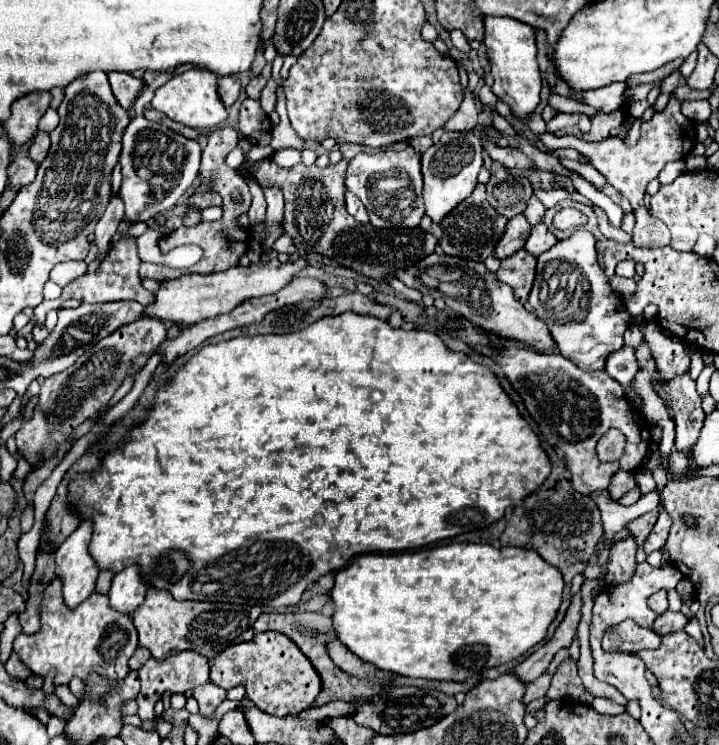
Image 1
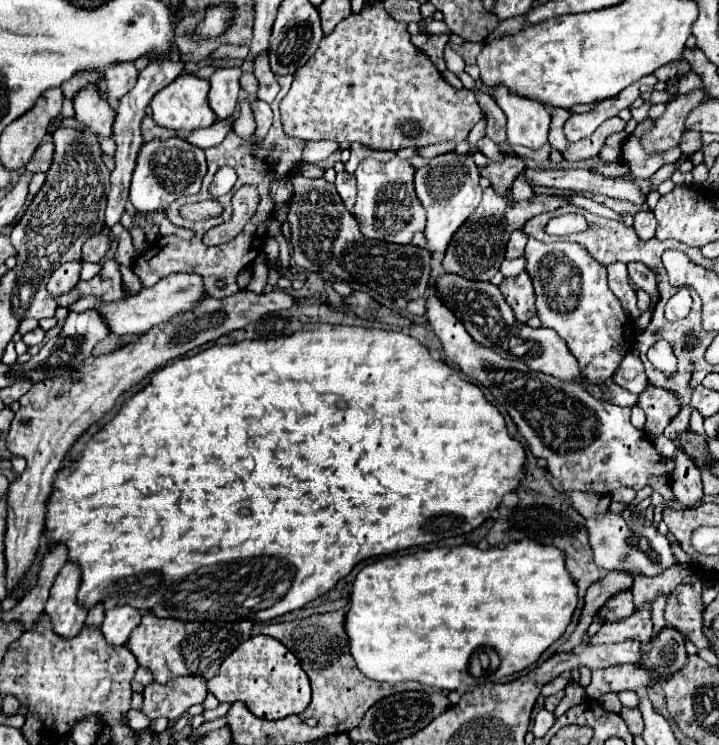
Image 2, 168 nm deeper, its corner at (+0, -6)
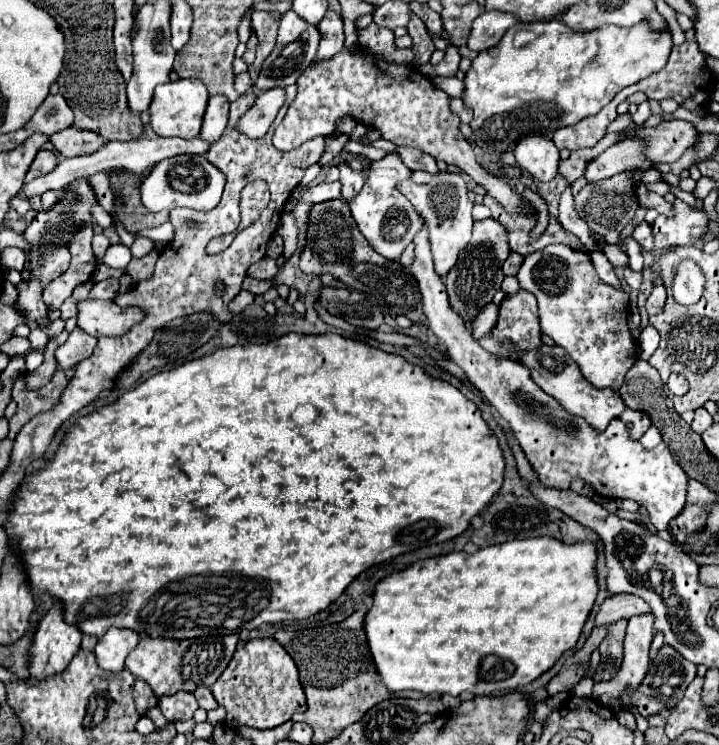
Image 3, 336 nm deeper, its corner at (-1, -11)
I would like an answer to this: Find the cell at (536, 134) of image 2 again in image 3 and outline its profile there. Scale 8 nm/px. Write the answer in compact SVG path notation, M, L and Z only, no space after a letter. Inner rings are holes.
M531 133L521 137L515 143L515 159L517 165L525 171L529 171L539 181L549 181L557 175L557 163L559 163L559 149L551 139L547 139L541 133Z

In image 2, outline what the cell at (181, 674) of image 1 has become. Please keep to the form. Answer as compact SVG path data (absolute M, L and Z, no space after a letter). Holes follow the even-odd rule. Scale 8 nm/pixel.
M200 676L172 678L164 686L160 686L158 682L152 682L144 690L142 712L152 720L164 716L170 722L174 722L182 714L186 714L190 706L202 704L206 694L208 694L206 680Z

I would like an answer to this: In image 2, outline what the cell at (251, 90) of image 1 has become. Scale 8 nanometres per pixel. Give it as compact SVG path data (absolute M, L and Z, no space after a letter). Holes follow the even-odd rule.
M244 72L244 74L242 74L242 78L240 78L240 88L242 88L250 98L254 98L254 94L256 94L256 90L258 90L258 80L254 78L252 72Z

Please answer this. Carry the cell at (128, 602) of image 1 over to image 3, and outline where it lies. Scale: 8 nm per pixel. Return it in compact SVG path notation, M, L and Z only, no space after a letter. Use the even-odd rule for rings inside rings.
M119 627L107 629L107 633L99 639L95 647L95 657L99 661L99 667L111 673L121 671L125 665L125 657L135 649L137 641L139 641L137 631L119 629Z

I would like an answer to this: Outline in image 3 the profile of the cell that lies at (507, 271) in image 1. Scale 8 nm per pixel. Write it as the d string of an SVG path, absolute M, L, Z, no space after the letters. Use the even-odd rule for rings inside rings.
M525 289L507 295L499 307L499 323L491 337L481 339L479 345L499 357L517 359L515 351L499 351L499 341L511 339L519 349L533 349L541 345L541 327L537 315L537 299Z

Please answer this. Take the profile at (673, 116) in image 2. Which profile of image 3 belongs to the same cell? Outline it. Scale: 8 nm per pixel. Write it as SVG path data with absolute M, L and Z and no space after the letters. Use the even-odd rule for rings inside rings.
M629 137L619 141L617 145L609 147L607 151L603 151L599 157L595 157L587 169L585 169L585 177L587 181L599 181L599 179L607 179L613 177L621 171L629 171L629 169L639 169L639 171L647 171L653 169L655 163L645 155L647 145L641 137Z

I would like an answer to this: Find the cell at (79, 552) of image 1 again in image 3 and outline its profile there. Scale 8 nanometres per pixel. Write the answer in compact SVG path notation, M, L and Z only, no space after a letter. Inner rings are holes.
M55 601L55 605L45 613L45 617L39 623L39 629L35 631L35 643L31 647L31 677L37 679L45 679L51 677L55 673L61 673L69 661L75 657L75 653L81 647L81 631L75 625L65 623L65 609L59 601Z

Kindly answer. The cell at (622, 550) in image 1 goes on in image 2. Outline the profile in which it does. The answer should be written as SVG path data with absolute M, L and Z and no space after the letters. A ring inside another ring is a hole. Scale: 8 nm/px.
M622 592L616 594L614 598L610 598L604 608L600 610L600 618L604 622L616 622L622 618L628 618L634 612L634 604L632 604L632 594L630 592Z

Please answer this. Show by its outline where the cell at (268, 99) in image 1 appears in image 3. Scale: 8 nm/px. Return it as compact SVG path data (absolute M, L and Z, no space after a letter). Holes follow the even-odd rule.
M253 11L251 15L251 27L257 31L257 57L253 61L255 71L261 71L263 61L269 57L269 53L275 47L275 37L277 37L277 27L279 27L281 13L267 13L267 11Z

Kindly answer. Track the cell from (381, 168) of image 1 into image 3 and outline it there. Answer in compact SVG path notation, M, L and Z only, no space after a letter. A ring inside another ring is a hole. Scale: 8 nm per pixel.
M389 153L381 161L373 161L367 167L365 185L359 191L359 195L349 203L351 215L363 237L379 255L387 259L397 259L423 227L423 217L415 211L411 201L397 189L397 185L409 177L411 171L403 165L401 157L397 153Z

